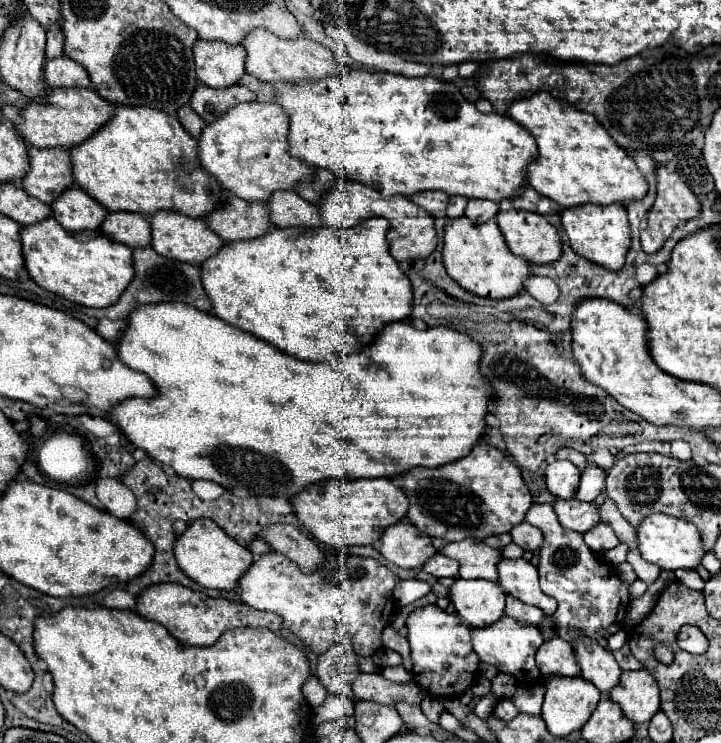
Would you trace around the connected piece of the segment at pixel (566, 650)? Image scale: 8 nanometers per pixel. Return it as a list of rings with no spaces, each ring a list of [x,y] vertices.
[[[552,637],[552,639],[544,641],[544,645],[536,653],[536,665],[542,675],[556,673],[556,675],[574,677],[580,673],[576,661],[574,661],[570,643],[562,641],[560,637]]]

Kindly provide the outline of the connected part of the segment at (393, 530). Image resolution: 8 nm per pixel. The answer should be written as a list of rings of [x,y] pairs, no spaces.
[[[408,521],[386,527],[376,543],[376,549],[386,561],[404,569],[418,569],[436,553],[430,537]]]

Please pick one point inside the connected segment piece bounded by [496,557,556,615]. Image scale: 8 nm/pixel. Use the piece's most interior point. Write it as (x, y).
(517, 577)

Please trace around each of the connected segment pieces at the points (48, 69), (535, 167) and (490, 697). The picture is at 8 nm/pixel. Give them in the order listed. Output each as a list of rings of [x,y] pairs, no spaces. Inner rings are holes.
[[[58,57],[44,63],[44,79],[48,87],[90,87],[88,71],[70,57]]]
[[[542,91],[514,101],[508,115],[516,123],[522,123],[538,145],[536,161],[526,165],[528,185],[554,203],[564,205],[562,209],[582,203],[626,203],[646,195],[648,185],[630,153],[618,147],[590,113],[582,113],[574,105]]]
[[[488,693],[486,697],[482,697],[480,701],[478,701],[478,705],[475,706],[475,714],[480,717],[480,719],[484,719],[493,712],[494,706],[496,705],[496,697],[494,697],[494,693]]]

